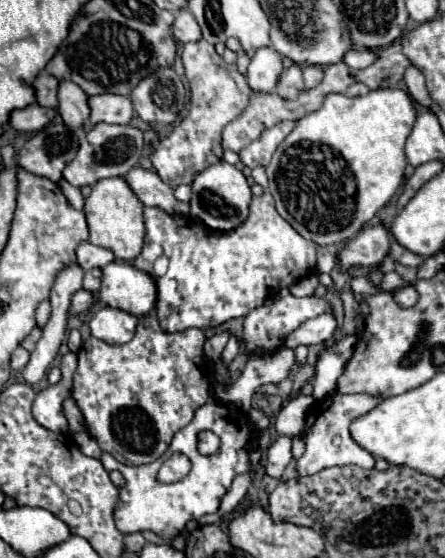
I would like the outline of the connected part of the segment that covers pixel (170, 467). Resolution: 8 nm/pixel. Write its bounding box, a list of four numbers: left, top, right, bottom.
[158,453,190,483]

